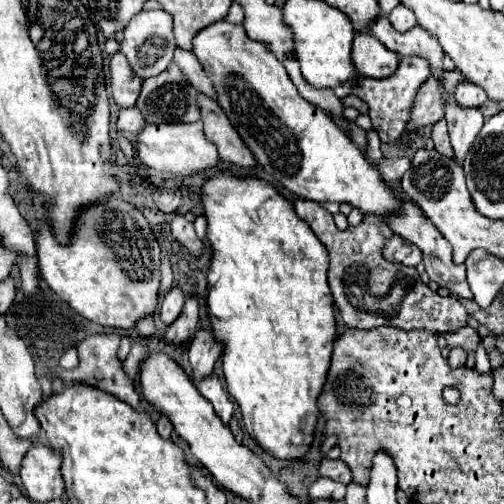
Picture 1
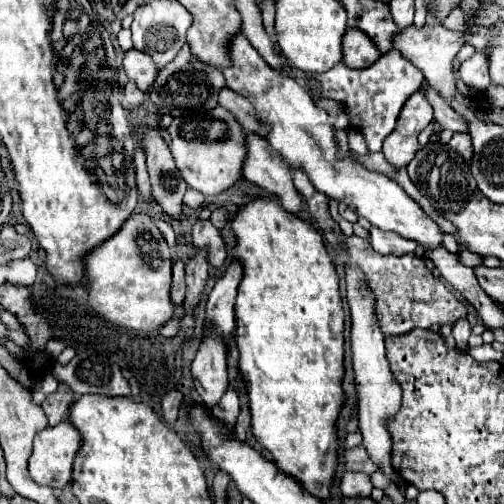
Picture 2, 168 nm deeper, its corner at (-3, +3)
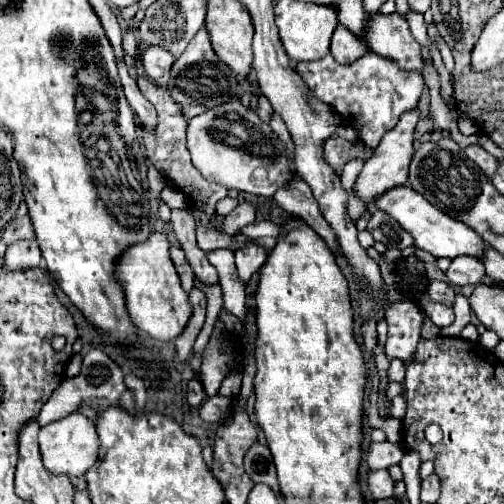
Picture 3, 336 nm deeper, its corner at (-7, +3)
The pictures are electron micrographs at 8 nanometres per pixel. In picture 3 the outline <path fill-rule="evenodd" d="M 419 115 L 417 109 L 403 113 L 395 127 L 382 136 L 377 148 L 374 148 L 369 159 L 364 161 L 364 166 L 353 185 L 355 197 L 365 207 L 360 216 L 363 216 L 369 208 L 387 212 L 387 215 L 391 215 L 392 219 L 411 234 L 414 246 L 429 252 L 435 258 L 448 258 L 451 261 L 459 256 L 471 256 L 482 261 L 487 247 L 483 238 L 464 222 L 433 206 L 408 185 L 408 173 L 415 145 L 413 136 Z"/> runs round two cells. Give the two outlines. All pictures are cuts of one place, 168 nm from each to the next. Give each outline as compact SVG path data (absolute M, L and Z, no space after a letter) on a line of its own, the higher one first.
M417 109L403 113L394 128L382 136L377 148L373 149L371 156L364 161L364 166L355 180L353 190L355 197L364 204L364 211L360 214L363 216L368 211L372 201L398 186L408 185L408 173L410 170L411 159L414 154L414 131L417 122L419 122L419 111Z
M409 185L398 186L376 197L369 206L377 211L387 212L392 219L399 222L400 226L411 234L414 246L429 252L435 258L448 258L449 261L459 256L471 256L482 261L487 247L483 238L471 229L470 226L456 220L455 217L445 214L421 196L419 192L413 190Z

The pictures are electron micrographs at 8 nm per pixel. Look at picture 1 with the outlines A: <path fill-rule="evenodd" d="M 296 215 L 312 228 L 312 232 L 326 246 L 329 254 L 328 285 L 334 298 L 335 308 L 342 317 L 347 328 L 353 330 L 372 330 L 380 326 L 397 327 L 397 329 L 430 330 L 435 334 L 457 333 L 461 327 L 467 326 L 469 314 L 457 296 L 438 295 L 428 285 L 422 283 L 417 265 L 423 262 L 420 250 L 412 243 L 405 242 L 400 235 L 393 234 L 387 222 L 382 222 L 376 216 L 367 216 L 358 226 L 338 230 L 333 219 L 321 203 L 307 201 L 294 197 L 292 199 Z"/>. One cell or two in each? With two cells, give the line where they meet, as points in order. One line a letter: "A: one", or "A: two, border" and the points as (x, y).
A: two, border (392, 233), (380, 247), (380, 253), (389, 261), (400, 262), (414, 268)

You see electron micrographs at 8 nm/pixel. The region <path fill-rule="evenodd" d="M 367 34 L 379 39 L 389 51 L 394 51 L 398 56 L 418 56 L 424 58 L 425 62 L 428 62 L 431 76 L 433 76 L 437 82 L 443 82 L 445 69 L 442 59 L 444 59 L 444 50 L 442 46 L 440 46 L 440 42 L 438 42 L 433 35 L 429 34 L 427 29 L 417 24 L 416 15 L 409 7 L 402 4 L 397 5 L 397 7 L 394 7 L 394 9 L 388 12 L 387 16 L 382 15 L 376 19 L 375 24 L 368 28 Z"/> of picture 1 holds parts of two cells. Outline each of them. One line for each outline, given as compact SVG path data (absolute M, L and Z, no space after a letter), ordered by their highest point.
M402 4L397 5L388 12L388 22L396 29L396 31L405 32L417 25L416 15L409 7Z
M380 16L367 30L367 34L379 39L389 51L394 51L398 56L418 56L428 62L429 72L437 82L443 82L445 69L442 63L444 50L433 35L429 34L420 24L412 29L400 32L388 22L387 16Z

